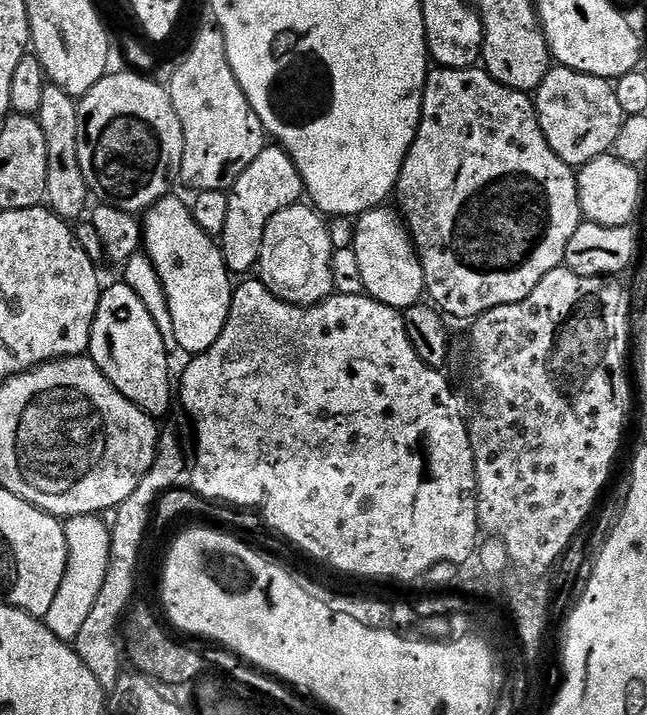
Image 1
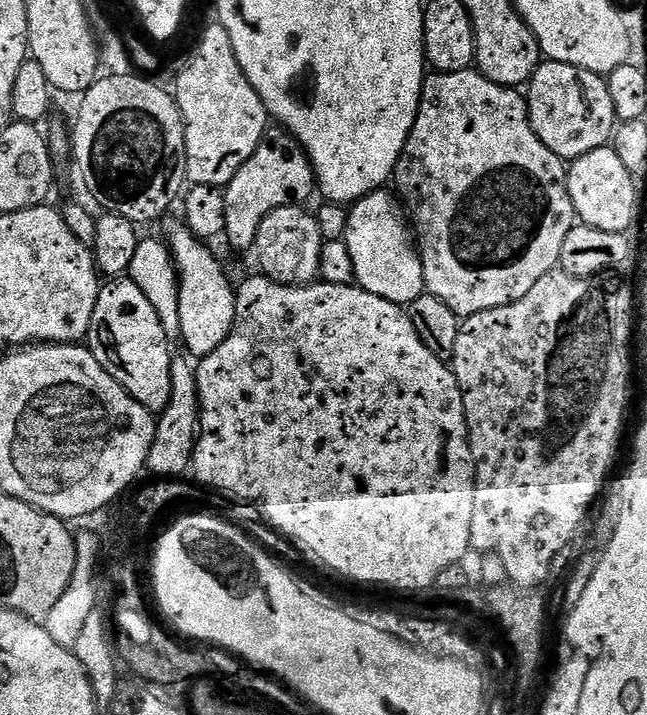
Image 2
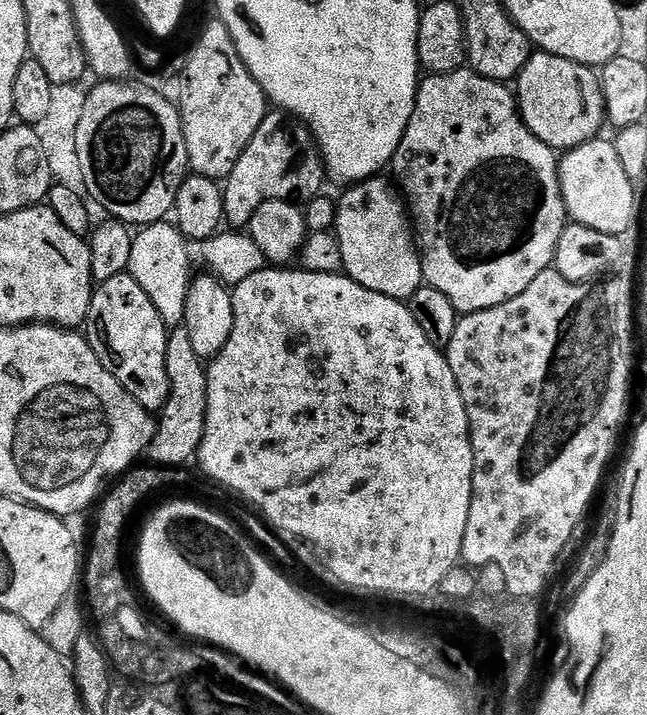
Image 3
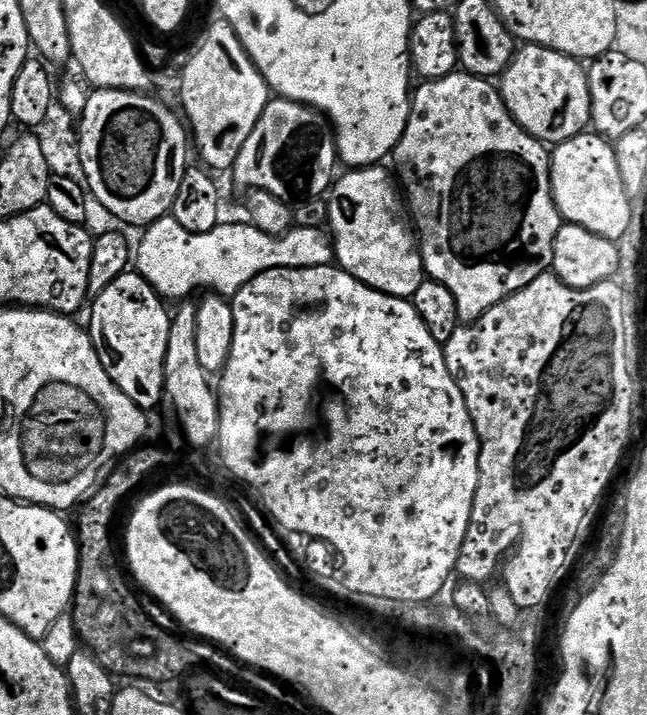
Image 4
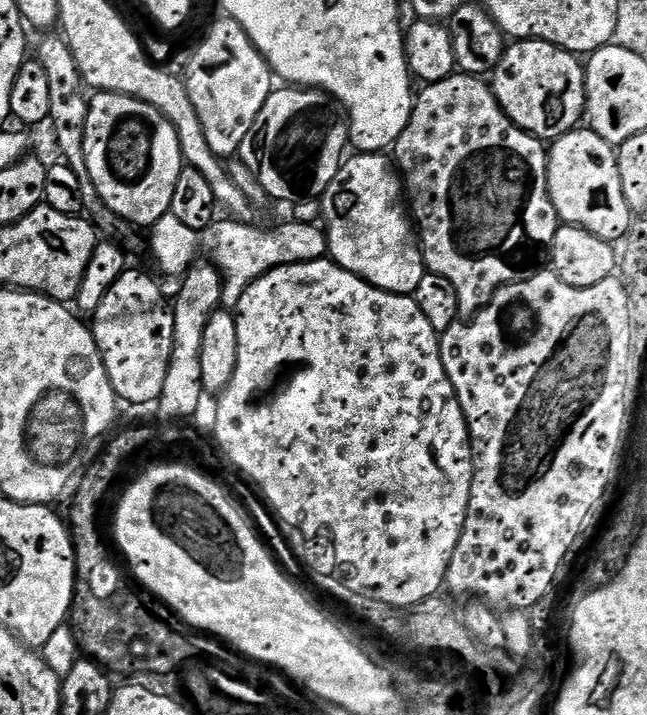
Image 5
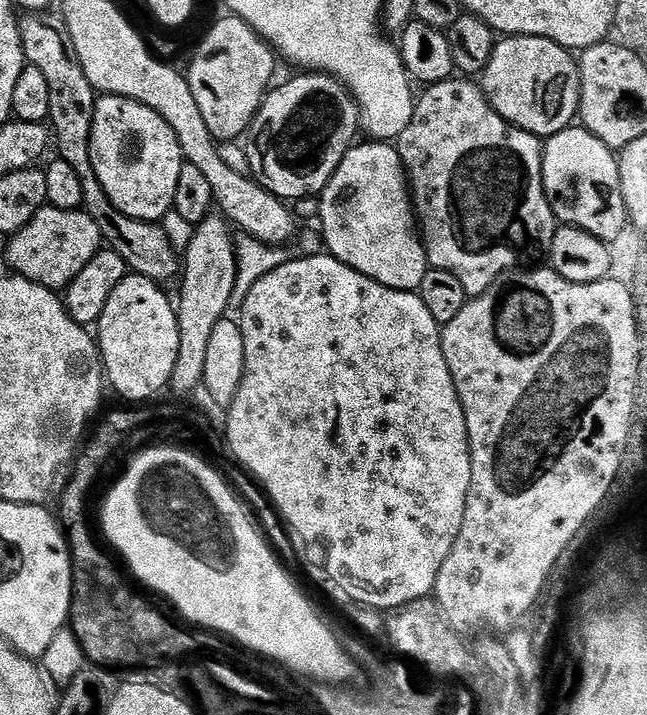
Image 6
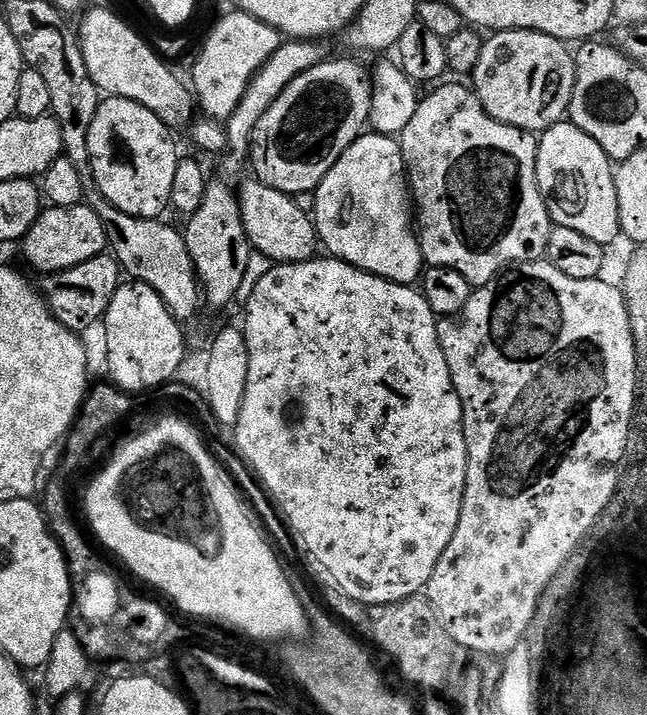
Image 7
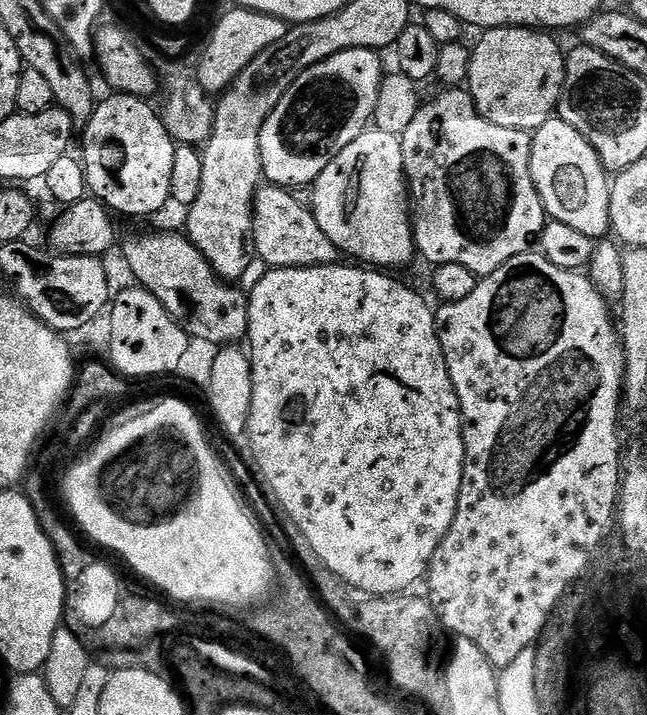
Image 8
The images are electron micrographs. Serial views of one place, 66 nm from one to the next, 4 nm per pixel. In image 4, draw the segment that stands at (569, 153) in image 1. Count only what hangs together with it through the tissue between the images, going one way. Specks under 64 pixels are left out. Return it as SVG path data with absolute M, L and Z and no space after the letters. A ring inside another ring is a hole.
M524 44L499 77L500 96L510 114L535 140L548 146L581 135L592 122L592 98L585 65L541 44Z

